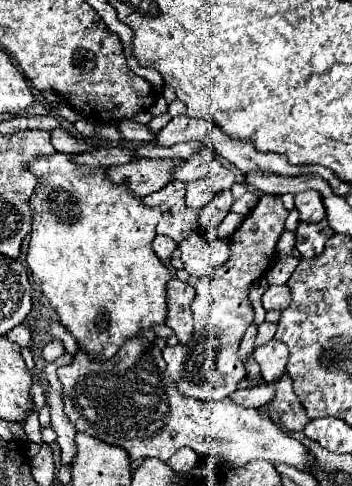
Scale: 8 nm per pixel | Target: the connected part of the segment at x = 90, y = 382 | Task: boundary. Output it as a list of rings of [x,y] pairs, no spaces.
[[[134,336],[132,340],[124,342],[122,348],[112,356],[110,360],[94,360],[88,356],[88,352],[78,350],[74,356],[74,362],[70,366],[62,366],[58,370],[58,378],[64,384],[64,414],[70,418],[74,428],[78,432],[86,432],[94,438],[100,438],[108,444],[124,448],[132,460],[138,458],[158,458],[166,462],[176,450],[190,446],[200,456],[222,456],[226,462],[230,462],[234,468],[244,466],[250,460],[262,458],[268,462],[288,464],[298,470],[304,470],[304,466],[314,466],[316,460],[310,456],[310,452],[304,448],[302,442],[296,438],[284,434],[270,418],[258,416],[256,408],[246,408],[240,404],[234,404],[230,398],[222,400],[196,400],[190,396],[182,396],[176,382],[166,378],[164,374],[166,364],[160,354],[160,348],[152,344],[144,336]]]

